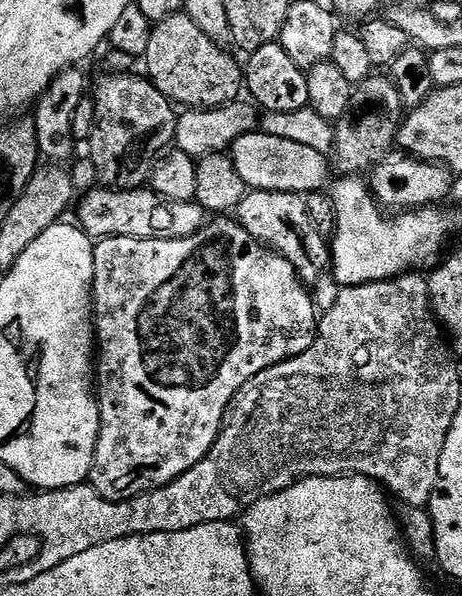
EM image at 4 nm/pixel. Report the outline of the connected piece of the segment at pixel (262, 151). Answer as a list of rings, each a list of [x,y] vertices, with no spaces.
[[[263,129],[247,132],[231,148],[231,158],[246,188],[255,191],[296,191],[308,193],[326,190],[329,183],[329,163],[326,152],[287,141],[287,137],[268,135]]]

